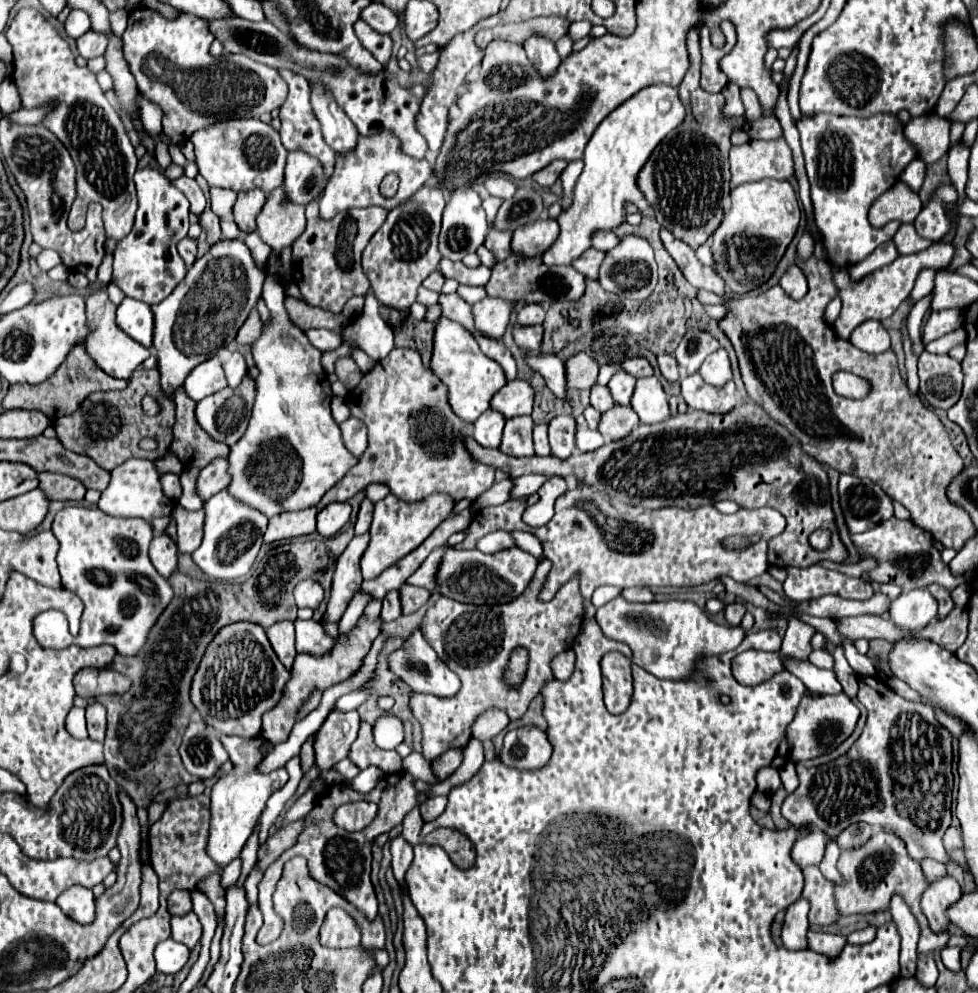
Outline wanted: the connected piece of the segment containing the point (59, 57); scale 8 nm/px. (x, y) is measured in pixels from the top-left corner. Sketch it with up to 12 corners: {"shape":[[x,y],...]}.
{"shape":[[34,8],[6,30],[24,108],[76,166],[72,231],[92,202],[122,240],[138,158],[96,74]]}

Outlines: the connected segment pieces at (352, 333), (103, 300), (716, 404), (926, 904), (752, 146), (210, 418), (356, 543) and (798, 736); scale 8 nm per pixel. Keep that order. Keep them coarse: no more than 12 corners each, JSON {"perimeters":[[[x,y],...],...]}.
{"perimeters":[[[366,294],[364,310],[342,338],[352,338],[372,360],[394,348],[394,334]],[[106,290],[86,298],[86,348],[106,374],[128,380],[150,356],[118,328]],[[702,376],[680,380],[690,410],[730,412],[738,404],[734,382],[710,386]],[[952,876],[932,882],[922,896],[934,934],[948,932],[946,910],[962,896]],[[784,140],[730,150],[732,182],[794,176]],[[256,382],[224,388],[198,402],[198,424],[234,446],[246,432]],[[356,536],[336,564],[324,632],[338,622],[362,584],[360,558],[370,536]],[[806,692],[788,726],[792,760],[836,750],[860,710]]]}

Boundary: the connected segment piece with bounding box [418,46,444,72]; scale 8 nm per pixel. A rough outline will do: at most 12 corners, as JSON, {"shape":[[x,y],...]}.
{"shape":[[438,48],[434,54],[424,54],[418,58],[418,68],[432,72],[438,64]]}

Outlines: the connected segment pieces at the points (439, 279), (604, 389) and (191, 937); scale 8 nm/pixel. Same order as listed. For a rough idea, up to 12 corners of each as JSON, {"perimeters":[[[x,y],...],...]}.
{"perimeters":[[[440,270],[432,272],[424,286],[440,292],[444,284],[444,276]],[[594,386],[590,404],[606,412],[616,402],[608,386]],[[194,912],[172,916],[172,938],[194,948],[202,924]]]}

